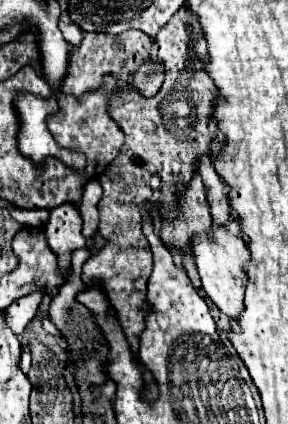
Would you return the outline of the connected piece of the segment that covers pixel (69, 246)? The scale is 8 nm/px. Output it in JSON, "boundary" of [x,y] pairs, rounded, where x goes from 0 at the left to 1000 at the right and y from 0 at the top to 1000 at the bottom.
{"boundary":[[[226,481],[177,495],[177,514],[156,533],[156,561],[170,571],[170,585],[198,594],[205,632],[219,632],[219,642],[247,632],[247,594],[295,585],[281,533],[288,519],[260,481]]]}

